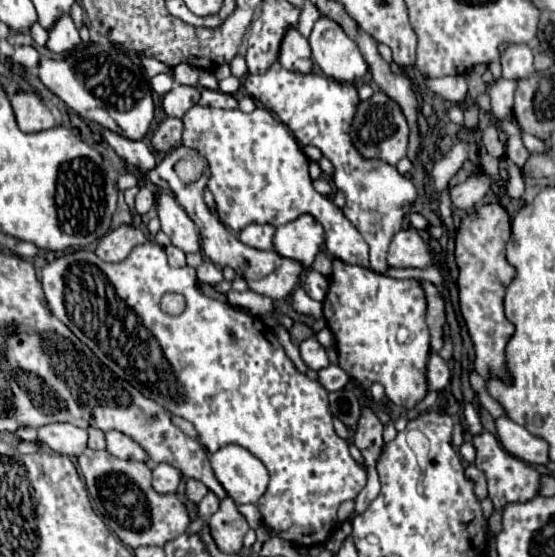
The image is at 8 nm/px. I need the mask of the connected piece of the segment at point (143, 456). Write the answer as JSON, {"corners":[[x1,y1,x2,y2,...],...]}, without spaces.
{"corners":[[111,430,105,434,107,436,107,450,115,456,115,458,131,458,131,460,139,460,139,462,147,462,149,456,147,452,135,442,131,440,129,436,117,432,117,430]]}

